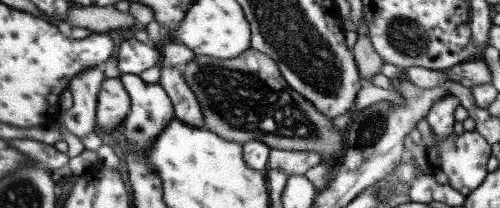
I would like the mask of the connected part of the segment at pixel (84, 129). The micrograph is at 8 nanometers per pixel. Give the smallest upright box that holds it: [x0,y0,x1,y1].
[59,65,105,139]

